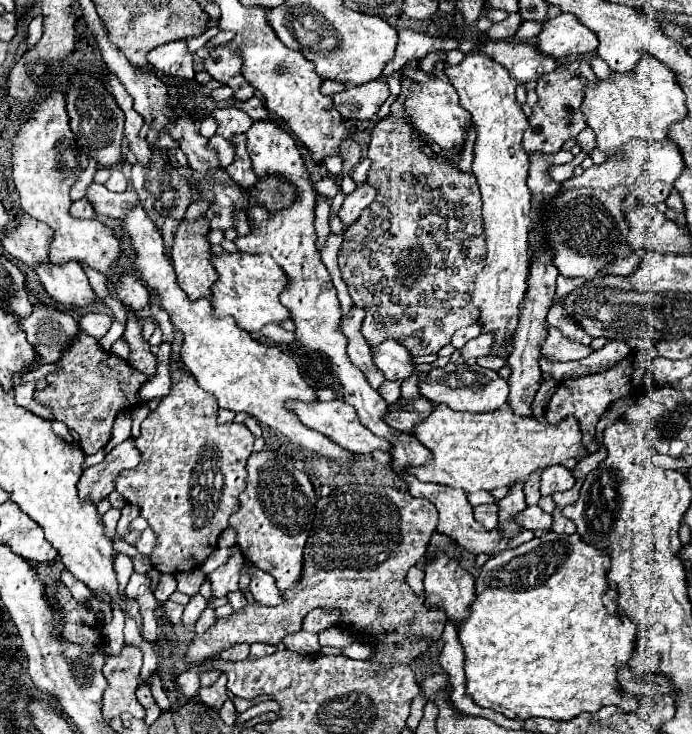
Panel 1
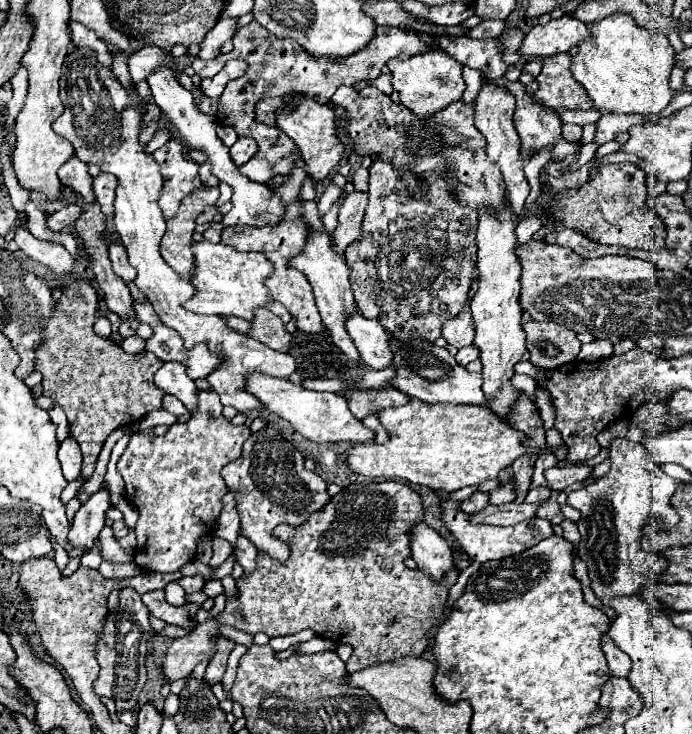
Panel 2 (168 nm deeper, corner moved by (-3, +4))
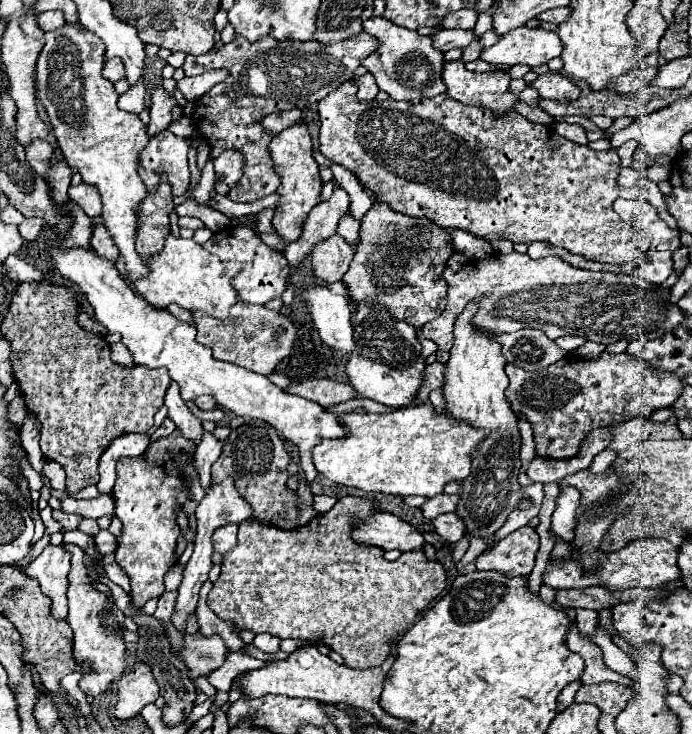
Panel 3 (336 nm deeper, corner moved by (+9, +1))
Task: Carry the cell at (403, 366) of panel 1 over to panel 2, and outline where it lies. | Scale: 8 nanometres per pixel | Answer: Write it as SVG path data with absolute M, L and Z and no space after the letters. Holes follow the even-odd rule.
M346 313L344 321L346 331L350 333L362 361L372 369L386 369L392 363L392 351L388 347L388 337L384 327L374 321L356 313Z

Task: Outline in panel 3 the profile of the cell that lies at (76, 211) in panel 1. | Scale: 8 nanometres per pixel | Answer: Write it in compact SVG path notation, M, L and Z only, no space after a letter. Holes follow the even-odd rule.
M32 218L32 220L24 220L24 222L18 226L18 230L20 230L20 234L22 234L28 242L32 242L32 240L36 240L36 238L40 236L42 226L44 226L44 220L42 220L42 218Z

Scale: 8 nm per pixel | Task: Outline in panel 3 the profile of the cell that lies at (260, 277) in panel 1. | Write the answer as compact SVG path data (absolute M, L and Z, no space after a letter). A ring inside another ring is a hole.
M168 236L164 250L148 260L150 274L134 284L136 292L152 306L166 310L168 304L178 304L186 310L200 310L214 318L226 318L228 310L238 302L238 292L232 286L232 278L244 268L242 262L224 262L210 256L200 244L186 238Z

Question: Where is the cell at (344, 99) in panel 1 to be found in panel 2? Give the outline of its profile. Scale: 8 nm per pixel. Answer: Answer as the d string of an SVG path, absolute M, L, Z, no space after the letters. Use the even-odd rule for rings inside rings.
M382 73L376 81L370 81L370 85L374 85L376 89L380 89L384 95L390 95L394 89L392 89L392 81L390 81L390 75L388 73Z

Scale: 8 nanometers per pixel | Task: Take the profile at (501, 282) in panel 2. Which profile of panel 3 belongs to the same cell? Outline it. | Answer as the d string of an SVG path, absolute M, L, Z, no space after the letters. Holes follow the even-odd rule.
M472 300L466 310L458 316L454 324L454 346L450 350L444 396L446 396L446 412L456 420L466 420L476 428L488 428L490 438L484 440L476 460L472 462L472 476L462 482L460 504L456 514L464 518L466 530L472 536L490 538L508 518L508 514L518 506L520 500L528 498L520 492L518 472L520 472L520 432L518 432L518 416L506 400L508 376L504 372L506 360L502 356L502 348L494 342L490 332L482 332L472 324L476 316L478 304Z

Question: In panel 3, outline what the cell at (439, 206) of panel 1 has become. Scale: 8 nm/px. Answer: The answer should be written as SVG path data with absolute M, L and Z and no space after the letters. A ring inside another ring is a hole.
M376 200L360 222L360 242L342 278L348 296L372 308L386 308L392 318L404 320L416 330L424 328L424 324L432 322L446 308L448 282L442 272L454 254L450 234L450 228L392 212L386 202Z

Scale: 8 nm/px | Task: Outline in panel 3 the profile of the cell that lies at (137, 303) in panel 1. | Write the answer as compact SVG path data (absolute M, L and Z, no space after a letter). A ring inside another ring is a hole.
M94 222L94 234L92 234L92 240L90 240L94 252L110 262L116 262L118 260L118 252L116 252L116 246L112 244L112 238L108 236L108 230L104 228L102 222Z

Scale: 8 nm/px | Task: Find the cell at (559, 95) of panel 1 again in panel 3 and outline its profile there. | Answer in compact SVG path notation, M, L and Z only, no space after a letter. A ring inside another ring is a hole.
M558 72L540 74L530 86L536 88L542 98L556 100L556 102L574 102L580 96L580 88L576 88L572 80L568 80Z

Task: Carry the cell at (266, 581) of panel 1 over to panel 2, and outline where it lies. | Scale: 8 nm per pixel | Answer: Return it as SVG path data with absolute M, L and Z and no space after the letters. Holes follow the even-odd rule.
M240 533L238 539L236 539L236 545L234 545L234 555L236 555L236 561L242 565L244 571L254 571L256 569L256 555L258 555L258 549L254 545L250 545L250 541Z

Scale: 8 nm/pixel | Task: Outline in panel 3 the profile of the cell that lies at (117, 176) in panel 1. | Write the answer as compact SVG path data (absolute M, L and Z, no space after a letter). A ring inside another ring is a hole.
M82 182L80 186L70 186L68 196L80 204L80 208L90 216L98 218L100 216L100 194L92 184Z

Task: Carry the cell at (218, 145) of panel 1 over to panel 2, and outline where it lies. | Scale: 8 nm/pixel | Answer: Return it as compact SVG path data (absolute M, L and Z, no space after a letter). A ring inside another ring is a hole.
M240 137L232 147L230 147L230 157L232 161L240 167L244 165L248 159L252 159L256 155L256 141L252 141L250 137Z

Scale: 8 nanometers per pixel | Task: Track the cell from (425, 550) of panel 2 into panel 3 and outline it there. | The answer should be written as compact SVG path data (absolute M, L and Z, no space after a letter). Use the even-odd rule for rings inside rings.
M380 512L360 522L358 528L354 528L354 540L362 544L380 546L384 550L400 552L424 548L424 536L412 524L390 512Z

